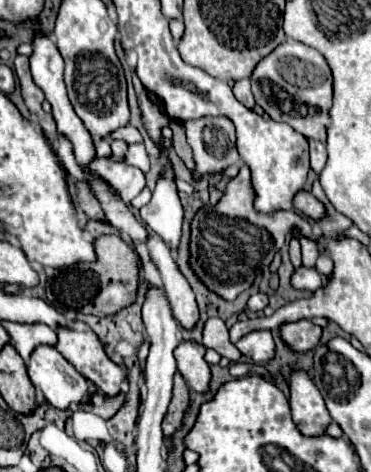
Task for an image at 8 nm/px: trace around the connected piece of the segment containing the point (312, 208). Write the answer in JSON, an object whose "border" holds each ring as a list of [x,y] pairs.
{"border":[[[297,192],[293,198],[293,206],[295,206],[295,210],[303,212],[305,216],[309,216],[313,220],[319,220],[325,214],[323,204],[311,192]]]}

